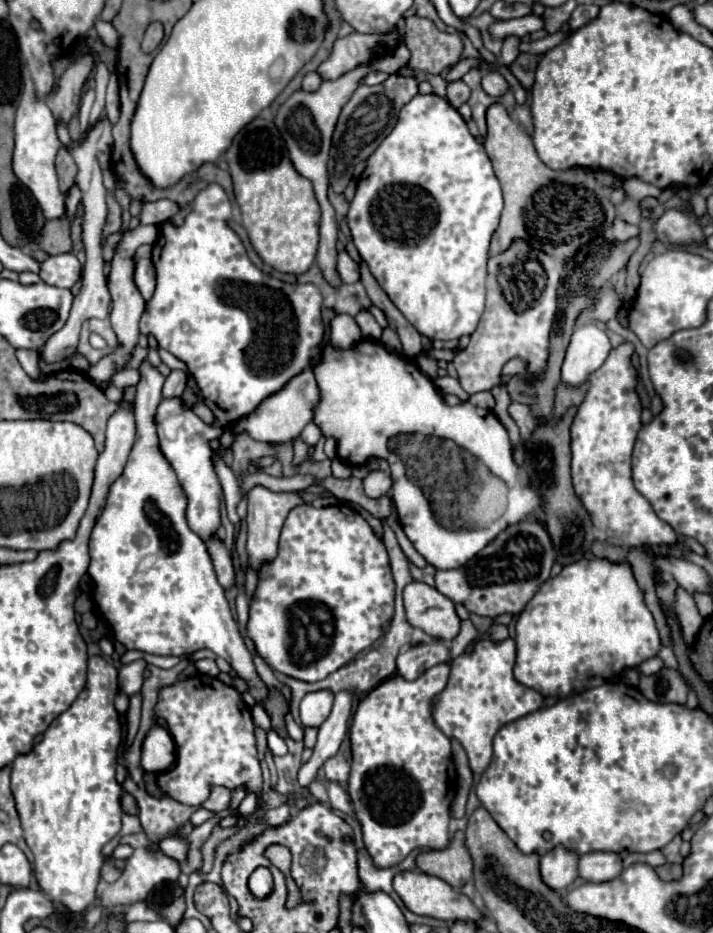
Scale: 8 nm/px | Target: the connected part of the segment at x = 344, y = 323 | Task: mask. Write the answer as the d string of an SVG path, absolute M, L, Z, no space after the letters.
M336 315L330 321L330 345L336 349L352 349L360 343L360 329L350 315Z

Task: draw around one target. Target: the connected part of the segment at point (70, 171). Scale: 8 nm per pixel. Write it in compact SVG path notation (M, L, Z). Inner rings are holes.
M62 147L56 157L56 173L60 181L60 191L66 193L74 185L74 179L76 179L76 163L72 155L66 151L66 147Z

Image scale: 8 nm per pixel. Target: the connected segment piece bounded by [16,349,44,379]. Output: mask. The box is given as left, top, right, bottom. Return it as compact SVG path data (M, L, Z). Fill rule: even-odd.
M18 349L16 351L16 357L20 361L20 365L24 367L26 373L30 373L30 377L44 377L44 373L40 371L38 367L38 351L32 351L32 349Z

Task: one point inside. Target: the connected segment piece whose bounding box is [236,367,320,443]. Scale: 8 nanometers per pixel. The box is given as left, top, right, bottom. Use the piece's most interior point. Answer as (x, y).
(279, 418)

